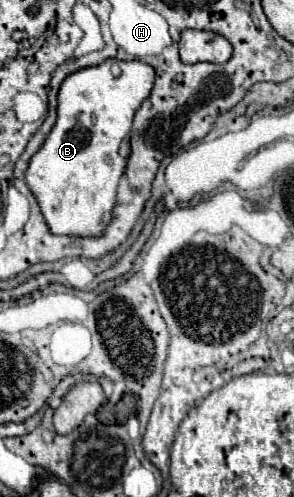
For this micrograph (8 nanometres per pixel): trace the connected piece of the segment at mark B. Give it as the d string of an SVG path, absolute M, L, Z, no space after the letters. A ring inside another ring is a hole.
M109 59L65 77L57 95L57 121L25 171L25 181L51 233L77 237L99 235L111 221L111 209L117 201L117 183L131 153L131 121L139 105L149 97L153 81L153 67L137 59ZM113 63L121 67L119 77L111 73Z

